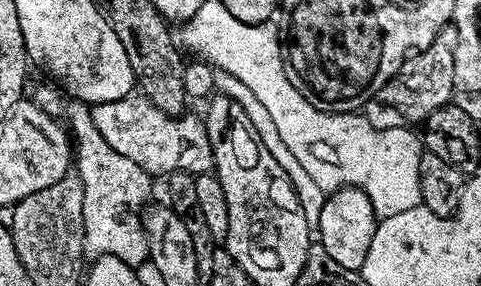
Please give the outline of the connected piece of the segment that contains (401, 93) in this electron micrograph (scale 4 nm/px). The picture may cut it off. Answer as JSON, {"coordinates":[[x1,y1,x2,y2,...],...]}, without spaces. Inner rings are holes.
{"coordinates":[[453,24,444,25,435,35,431,47,403,63,403,67,386,85,379,87,375,95,365,105,364,117,376,129,403,129,420,126,431,115,431,111,450,104,455,90,455,43,457,28]]}

